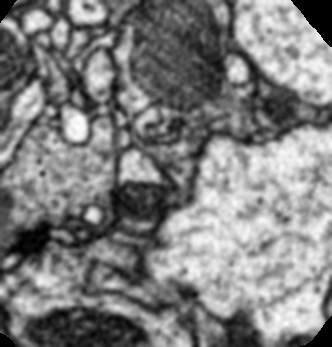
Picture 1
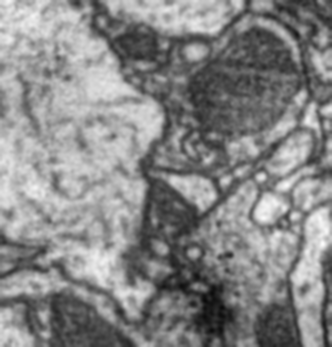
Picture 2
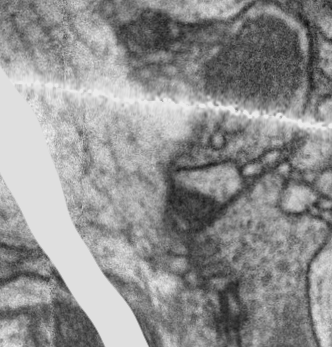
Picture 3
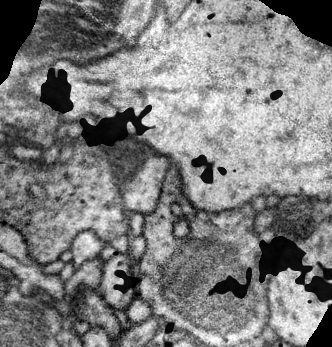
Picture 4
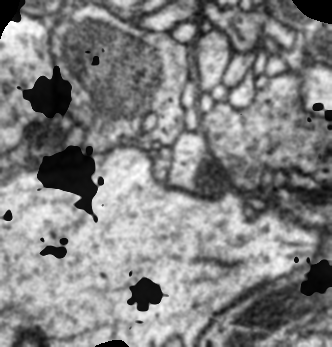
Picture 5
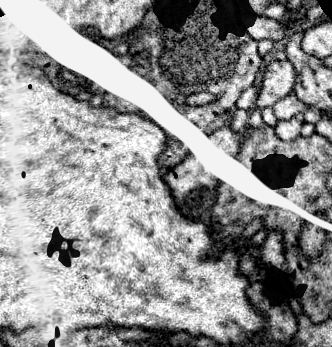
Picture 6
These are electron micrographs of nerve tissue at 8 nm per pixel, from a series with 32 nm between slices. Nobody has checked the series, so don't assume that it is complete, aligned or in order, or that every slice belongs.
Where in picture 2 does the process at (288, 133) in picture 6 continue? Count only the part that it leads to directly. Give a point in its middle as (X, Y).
(270, 207)

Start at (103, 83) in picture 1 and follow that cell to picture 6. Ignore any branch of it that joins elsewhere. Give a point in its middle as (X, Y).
(279, 74)

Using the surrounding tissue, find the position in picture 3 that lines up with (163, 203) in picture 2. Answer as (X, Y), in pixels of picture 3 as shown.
(178, 203)

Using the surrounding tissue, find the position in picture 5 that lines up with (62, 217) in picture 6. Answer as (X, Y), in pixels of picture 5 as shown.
(119, 256)

